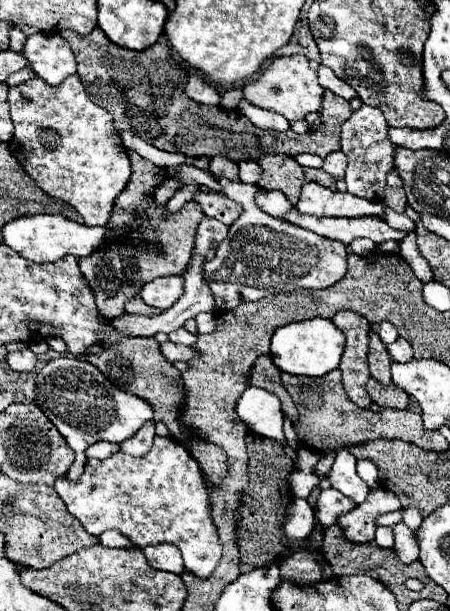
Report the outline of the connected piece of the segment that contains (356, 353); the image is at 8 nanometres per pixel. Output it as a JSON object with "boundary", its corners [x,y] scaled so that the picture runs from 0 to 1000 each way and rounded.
{"boundary":[[[753,509],[736,522],[771,552],[767,578],[758,588],[758,610],[762,610],[762,630],[784,660],[816,669],[824,666],[824,650],[811,640],[811,627],[820,620],[820,597],[816,597],[816,574],[820,574],[820,545],[824,529],[784,512],[784,509]]]}

